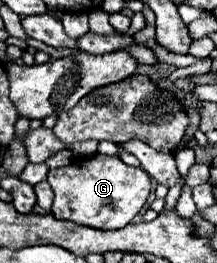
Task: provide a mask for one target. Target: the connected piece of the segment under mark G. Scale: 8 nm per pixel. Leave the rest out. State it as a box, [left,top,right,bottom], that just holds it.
[47,154,151,230]

